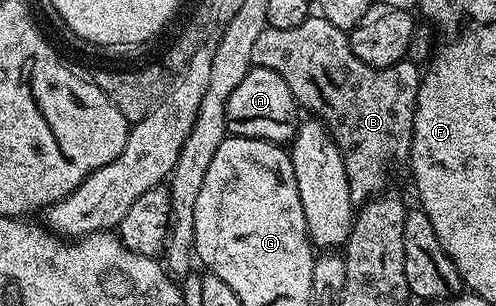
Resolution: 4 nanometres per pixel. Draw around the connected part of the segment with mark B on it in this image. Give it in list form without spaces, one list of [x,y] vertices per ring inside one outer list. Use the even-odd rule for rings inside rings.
[[[311,16],[296,28],[272,28],[267,26],[256,39],[250,57],[253,65],[268,68],[288,84],[294,101],[303,111],[317,118],[332,140],[340,148],[344,160],[344,172],[348,172],[348,192],[355,204],[365,204],[383,189],[390,165],[394,161],[405,163],[410,156],[414,139],[414,109],[418,103],[420,70],[409,60],[397,62],[388,68],[372,68],[361,62],[352,52],[350,35],[343,27],[332,24],[327,18]]]

